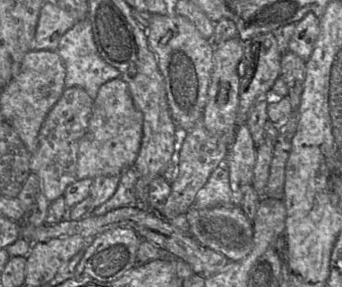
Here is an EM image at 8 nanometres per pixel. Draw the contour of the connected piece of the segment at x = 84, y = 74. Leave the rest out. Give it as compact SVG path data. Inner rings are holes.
M88 17L78 21L60 37L57 52L66 68L65 88L74 86L83 88L92 99L96 98L101 85L121 77L120 71L105 62L98 53Z

